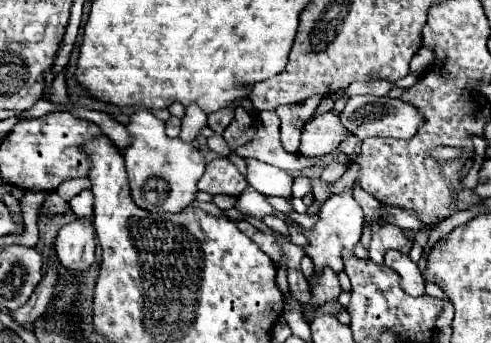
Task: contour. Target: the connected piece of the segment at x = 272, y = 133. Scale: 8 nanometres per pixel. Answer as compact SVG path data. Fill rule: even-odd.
M275 111L258 114L256 134L252 141L239 146L241 158L255 158L275 167L296 171L315 165L313 158L285 152L280 142L280 119Z

